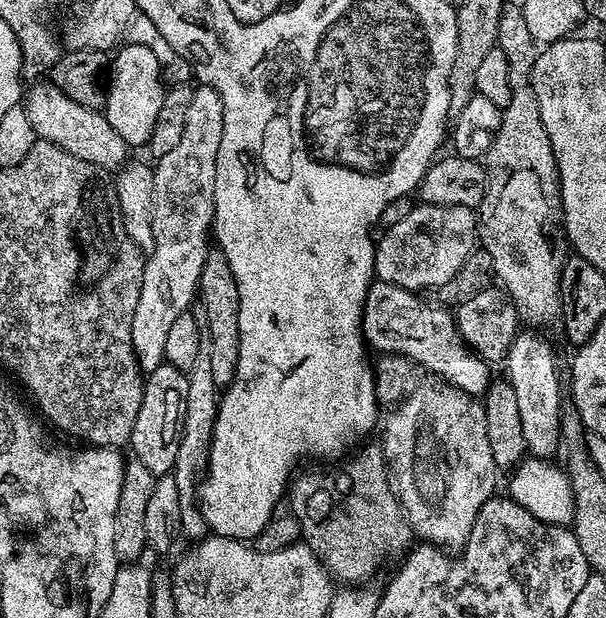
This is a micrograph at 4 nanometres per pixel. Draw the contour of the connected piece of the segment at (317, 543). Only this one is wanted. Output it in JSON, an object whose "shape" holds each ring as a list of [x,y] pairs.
{"shape":[[[377,444],[364,446],[345,460],[350,462],[342,461],[340,464],[330,465],[333,466],[330,470],[309,470],[301,475],[298,473],[287,487],[287,503],[290,506],[288,509],[301,525],[300,537],[304,545],[317,553],[317,557],[325,563],[326,570],[341,584],[364,583],[368,579],[365,577],[380,562],[385,562],[388,558],[400,559],[415,542],[413,527],[409,525],[405,510],[401,507],[401,500],[389,477],[385,451]]]}

